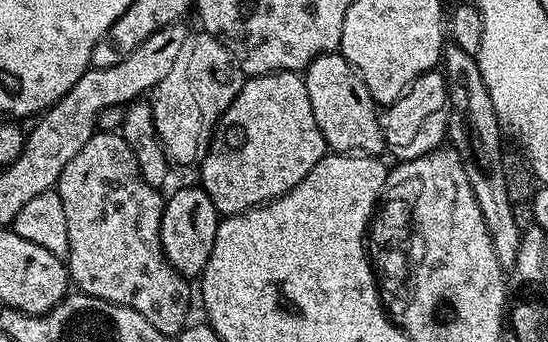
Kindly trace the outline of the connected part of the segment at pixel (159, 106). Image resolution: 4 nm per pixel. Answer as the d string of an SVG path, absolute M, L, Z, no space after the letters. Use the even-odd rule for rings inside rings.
M206 31L189 33L172 69L156 86L150 100L156 132L171 165L194 165L206 153L210 137L232 100L239 94L244 76L230 53Z

